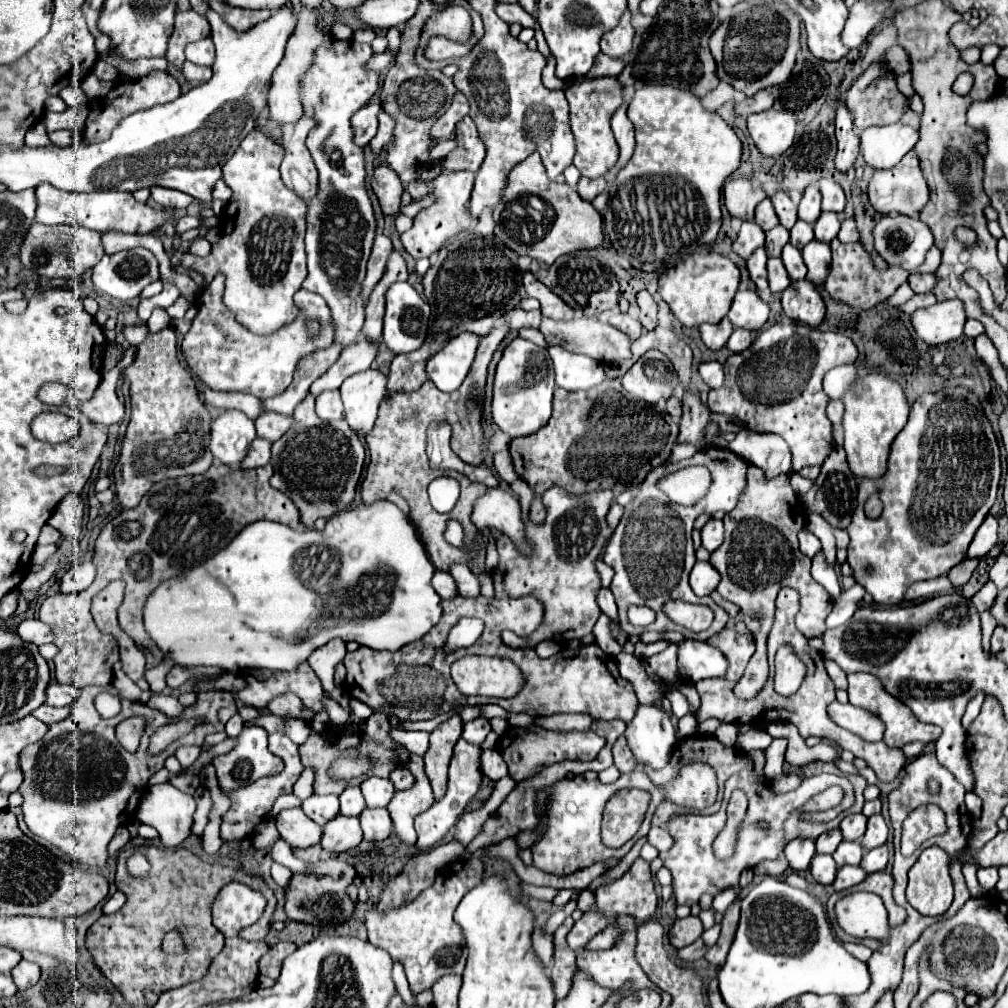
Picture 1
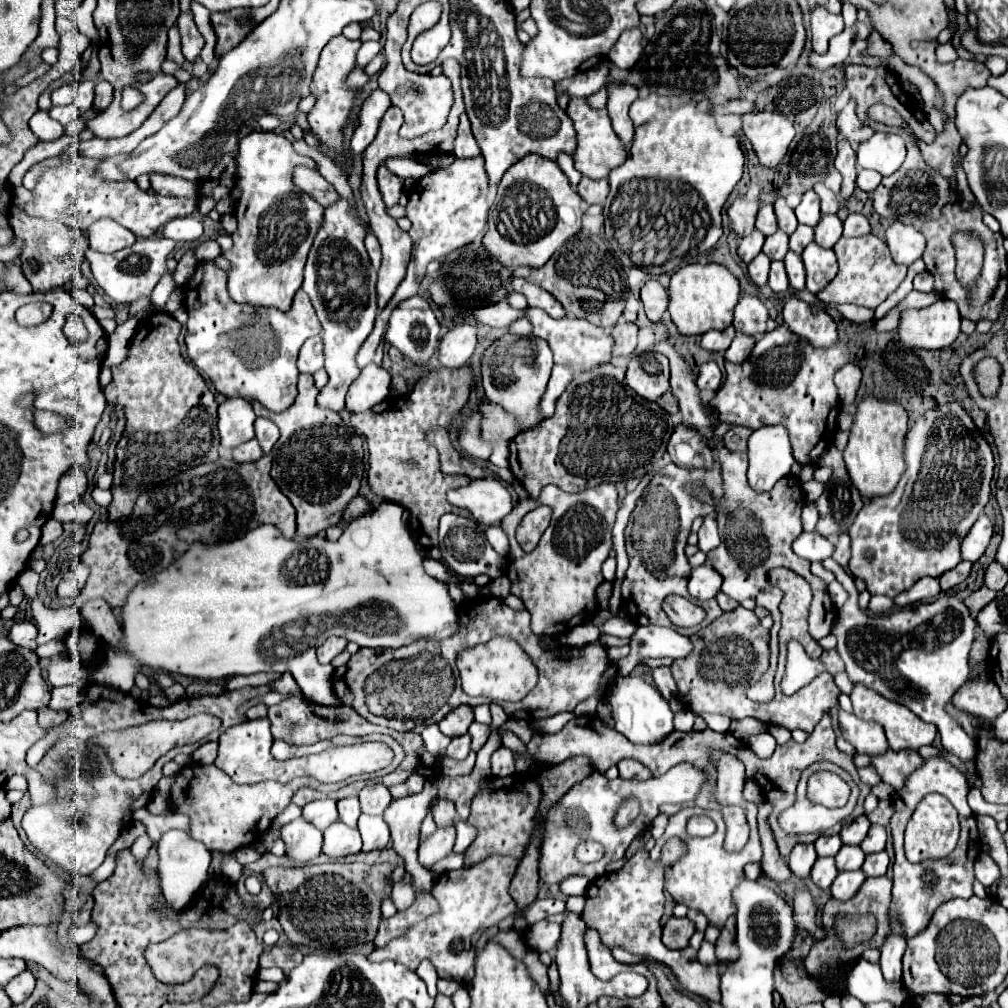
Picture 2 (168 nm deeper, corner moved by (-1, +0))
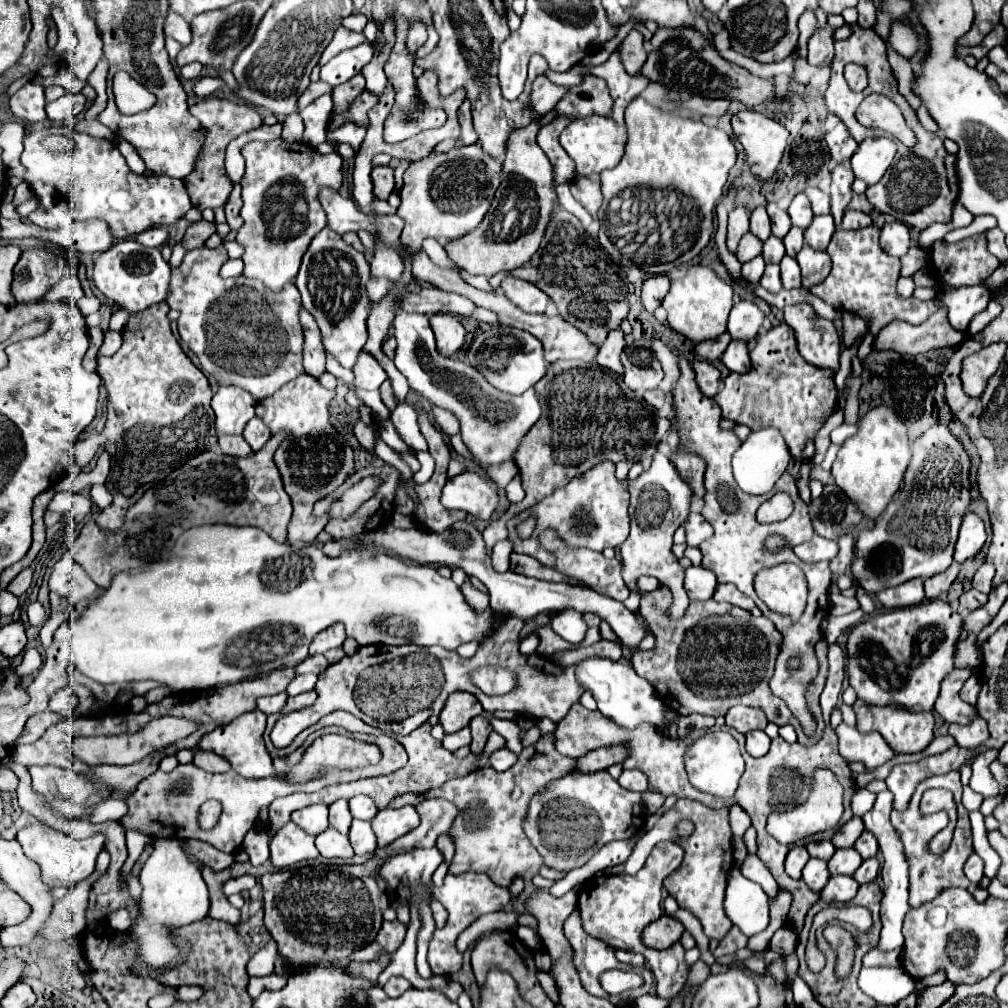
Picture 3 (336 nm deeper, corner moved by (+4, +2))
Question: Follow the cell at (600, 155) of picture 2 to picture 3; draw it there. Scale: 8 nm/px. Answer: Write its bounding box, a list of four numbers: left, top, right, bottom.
[560,114,626,176]

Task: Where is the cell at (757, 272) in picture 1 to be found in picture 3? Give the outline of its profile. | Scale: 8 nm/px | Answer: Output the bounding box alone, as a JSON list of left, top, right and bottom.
[742,256,764,282]

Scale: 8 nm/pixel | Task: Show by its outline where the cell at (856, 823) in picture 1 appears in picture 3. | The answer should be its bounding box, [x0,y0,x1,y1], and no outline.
[832,816,864,848]

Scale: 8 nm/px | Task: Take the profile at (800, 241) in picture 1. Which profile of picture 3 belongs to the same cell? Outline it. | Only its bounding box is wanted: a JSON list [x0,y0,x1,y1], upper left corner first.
[784,228,804,256]

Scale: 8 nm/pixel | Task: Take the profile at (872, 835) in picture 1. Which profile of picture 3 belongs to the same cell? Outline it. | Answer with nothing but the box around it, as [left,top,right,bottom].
[854,830,878,860]

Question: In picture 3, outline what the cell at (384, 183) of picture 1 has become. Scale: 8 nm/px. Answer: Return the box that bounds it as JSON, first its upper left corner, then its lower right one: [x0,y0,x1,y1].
[372,166,394,200]

